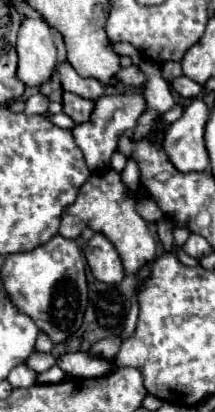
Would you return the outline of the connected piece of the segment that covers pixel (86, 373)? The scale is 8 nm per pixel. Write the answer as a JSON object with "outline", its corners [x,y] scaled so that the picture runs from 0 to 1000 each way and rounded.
{"outline":[[[298,857],[260,871],[260,886],[288,900],[335,905],[344,915],[391,915],[391,920],[437,920],[437,915],[474,915],[502,910],[530,886],[512,876],[456,871],[456,867],[419,867],[409,857]]]}

